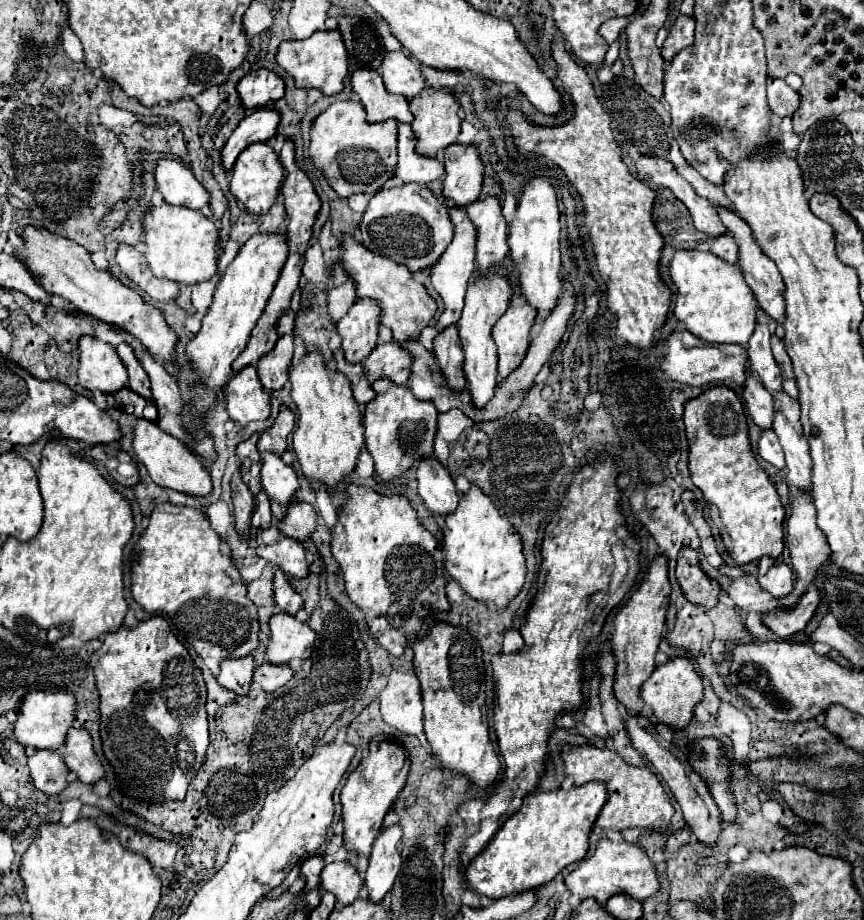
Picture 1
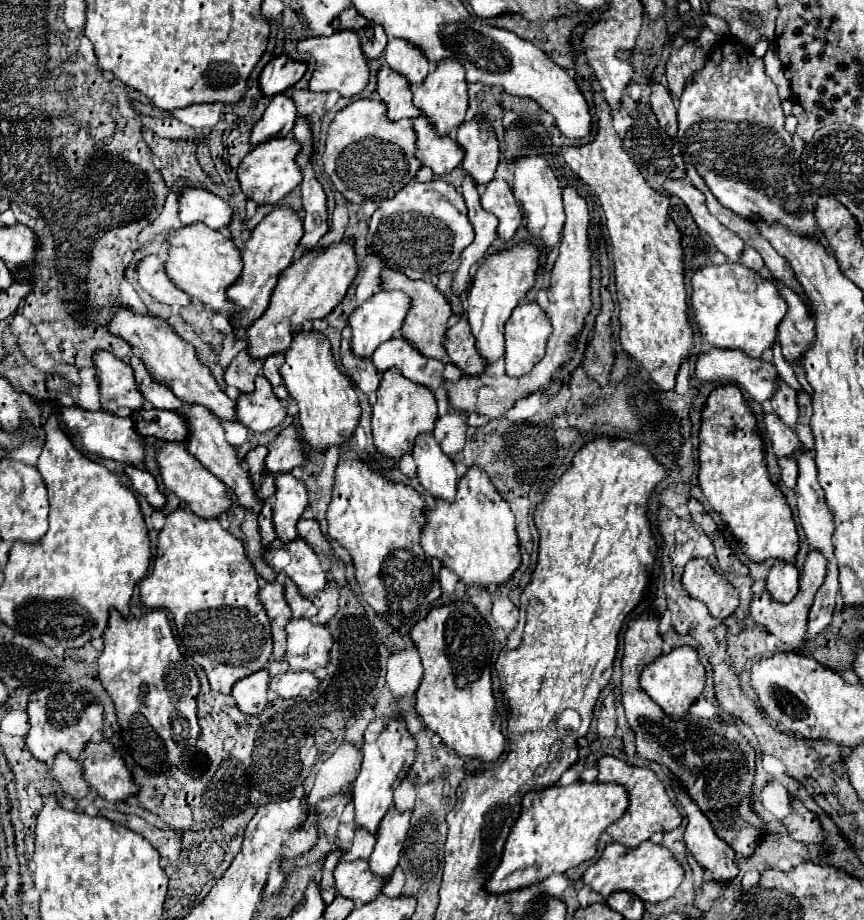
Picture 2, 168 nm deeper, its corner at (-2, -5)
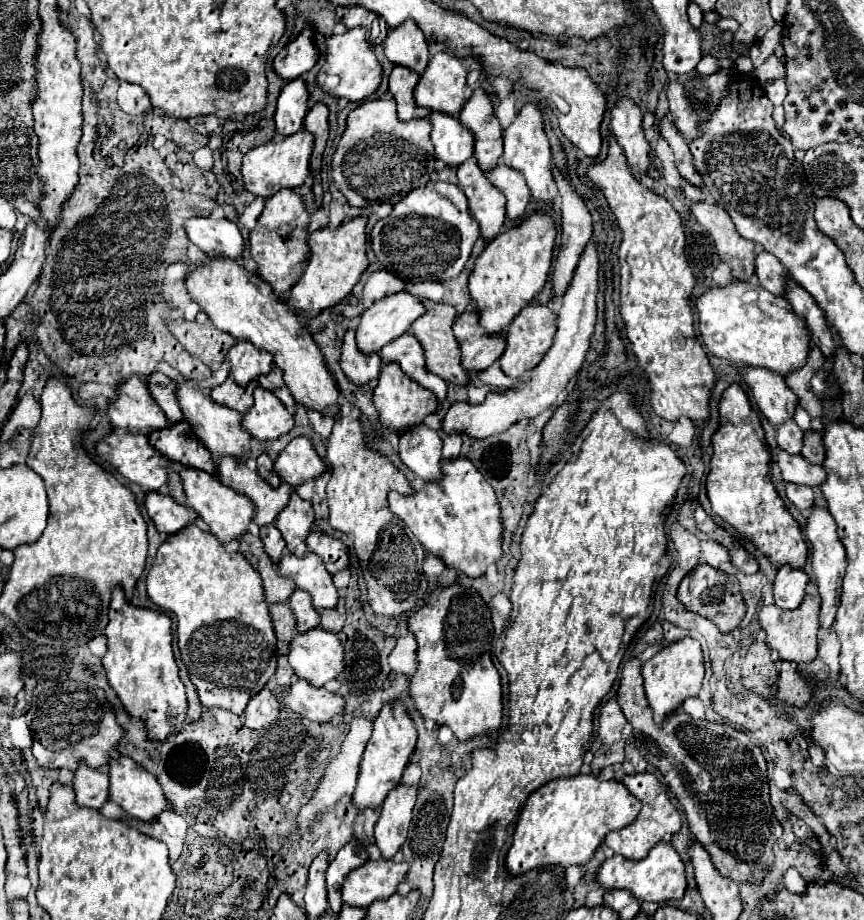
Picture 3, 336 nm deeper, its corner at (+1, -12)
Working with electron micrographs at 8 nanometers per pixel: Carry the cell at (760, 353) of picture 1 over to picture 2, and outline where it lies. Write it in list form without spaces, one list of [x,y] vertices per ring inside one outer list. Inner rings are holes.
[[[781,377],[775,383],[777,383],[777,393],[771,397],[771,407],[781,417],[781,421],[785,421],[785,425],[793,427],[797,421],[797,393]]]

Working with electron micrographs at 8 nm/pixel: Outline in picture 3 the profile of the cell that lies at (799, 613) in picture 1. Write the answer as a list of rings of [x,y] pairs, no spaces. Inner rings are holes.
[[[814,506],[814,512],[810,512],[808,524],[806,524],[806,538],[812,550],[812,570],[814,570],[814,578],[818,584],[818,592],[822,598],[822,608],[820,608],[820,624],[822,628],[830,628],[834,624],[834,616],[840,604],[840,592],[842,592],[842,576],[846,572],[846,550],[842,546],[842,542],[838,540],[836,534],[836,524],[834,518],[830,516],[830,512],[822,506]]]

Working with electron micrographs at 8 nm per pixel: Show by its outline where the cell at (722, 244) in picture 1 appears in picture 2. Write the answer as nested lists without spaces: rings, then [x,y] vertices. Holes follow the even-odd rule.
[[[751,247],[743,249],[739,261],[741,261],[741,265],[745,265],[745,267],[749,267],[749,269],[753,269],[753,271],[761,271],[761,269],[763,269],[763,259],[761,259],[761,255],[759,255],[755,249],[751,249]]]

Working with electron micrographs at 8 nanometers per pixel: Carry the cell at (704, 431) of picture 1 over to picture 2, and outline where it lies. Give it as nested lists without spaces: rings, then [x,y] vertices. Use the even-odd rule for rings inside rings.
[[[737,385],[713,389],[701,411],[697,479],[709,505],[729,525],[731,533],[741,543],[741,553],[747,559],[755,563],[763,563],[765,559],[783,559],[773,563],[765,583],[775,601],[789,603],[799,591],[799,571],[793,563],[789,563],[795,559],[799,549],[799,537],[783,493],[769,479],[755,415]]]

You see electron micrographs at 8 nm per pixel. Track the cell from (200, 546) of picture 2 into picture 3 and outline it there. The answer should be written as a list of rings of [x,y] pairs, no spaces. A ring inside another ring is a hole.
[[[188,524],[158,548],[146,578],[146,588],[150,600],[160,610],[170,610],[178,618],[178,646],[182,662],[188,668],[200,702],[208,708],[220,706],[242,716],[250,698],[256,696],[276,672],[276,634],[260,574],[250,566],[244,554],[226,552],[224,546],[218,544],[218,538],[210,532],[200,530],[196,524]]]

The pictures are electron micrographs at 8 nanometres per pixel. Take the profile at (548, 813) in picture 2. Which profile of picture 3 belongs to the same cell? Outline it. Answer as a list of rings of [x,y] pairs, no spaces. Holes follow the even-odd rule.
[[[596,774],[554,778],[534,790],[520,812],[514,842],[506,858],[508,872],[516,876],[546,864],[586,864],[604,842],[604,836],[632,824],[638,812],[640,800],[618,780],[600,780]]]

